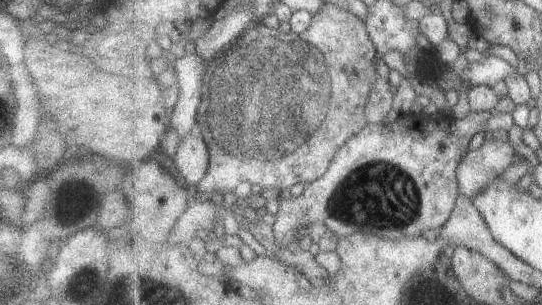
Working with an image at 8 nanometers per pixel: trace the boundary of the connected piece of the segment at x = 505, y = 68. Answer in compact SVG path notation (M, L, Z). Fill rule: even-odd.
M483 55L479 61L470 63L463 71L463 79L471 83L472 87L495 87L499 81L506 80L509 75L515 75L517 67L513 67L510 61L495 55Z

